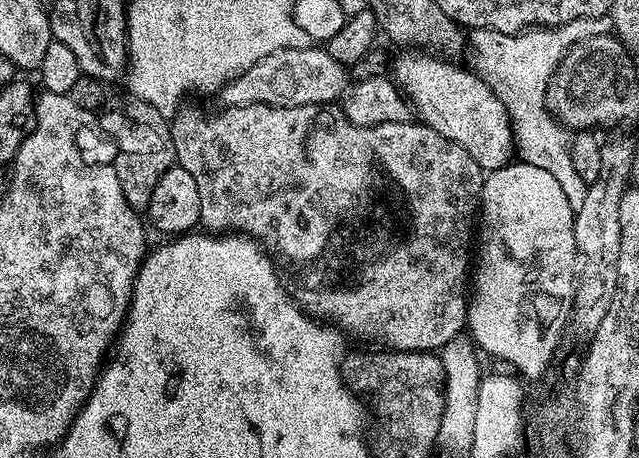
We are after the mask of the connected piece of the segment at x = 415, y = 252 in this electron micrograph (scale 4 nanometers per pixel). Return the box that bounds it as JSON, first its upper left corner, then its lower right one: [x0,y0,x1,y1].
[170,104,484,352]

